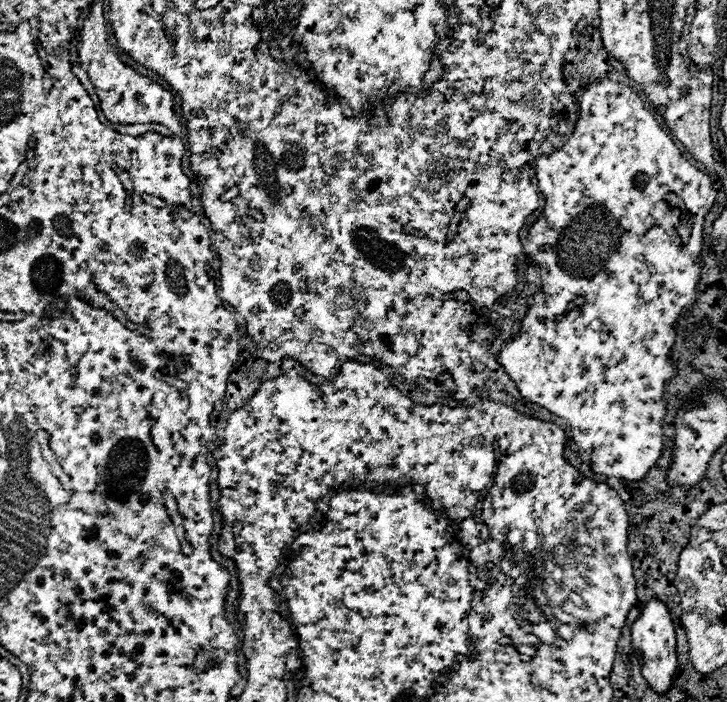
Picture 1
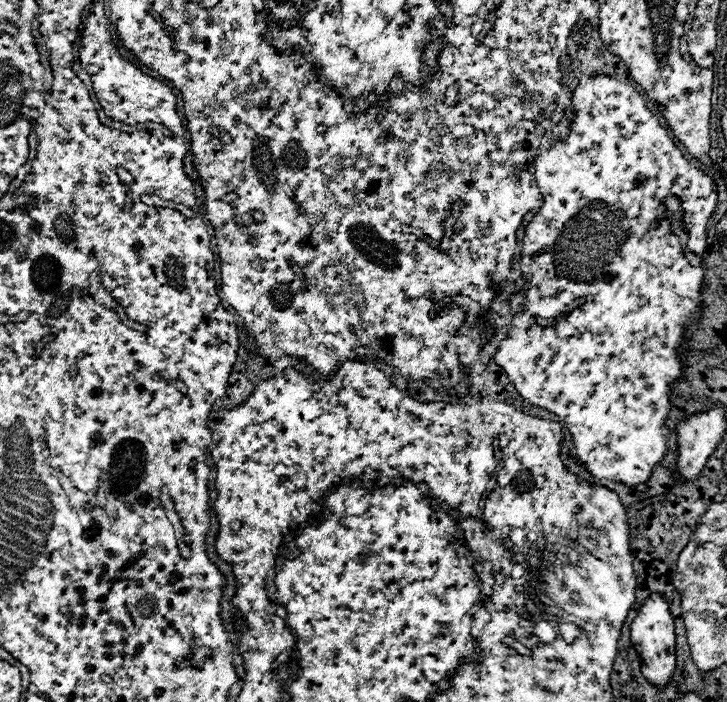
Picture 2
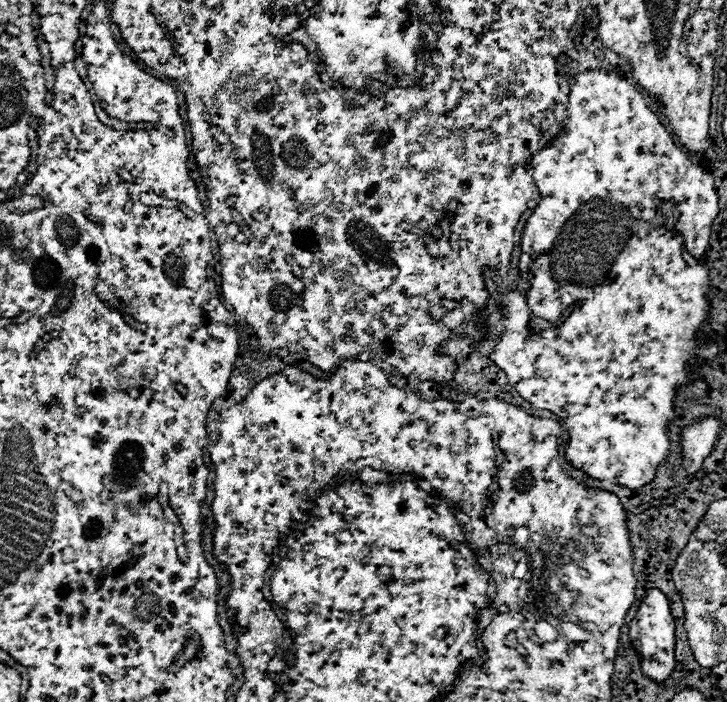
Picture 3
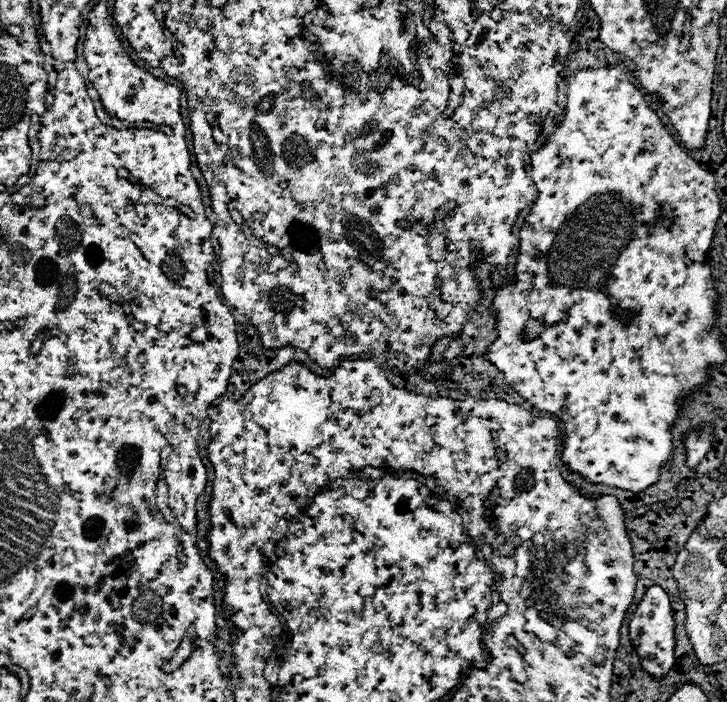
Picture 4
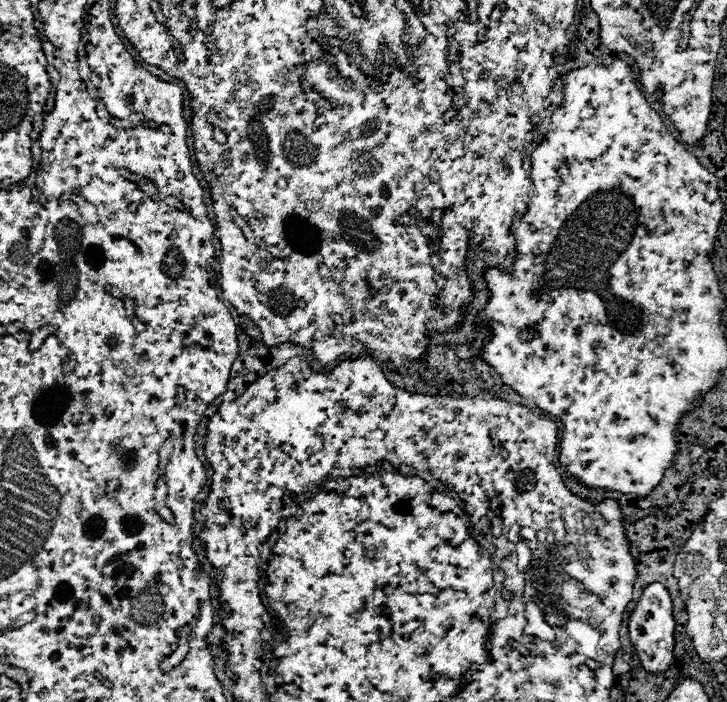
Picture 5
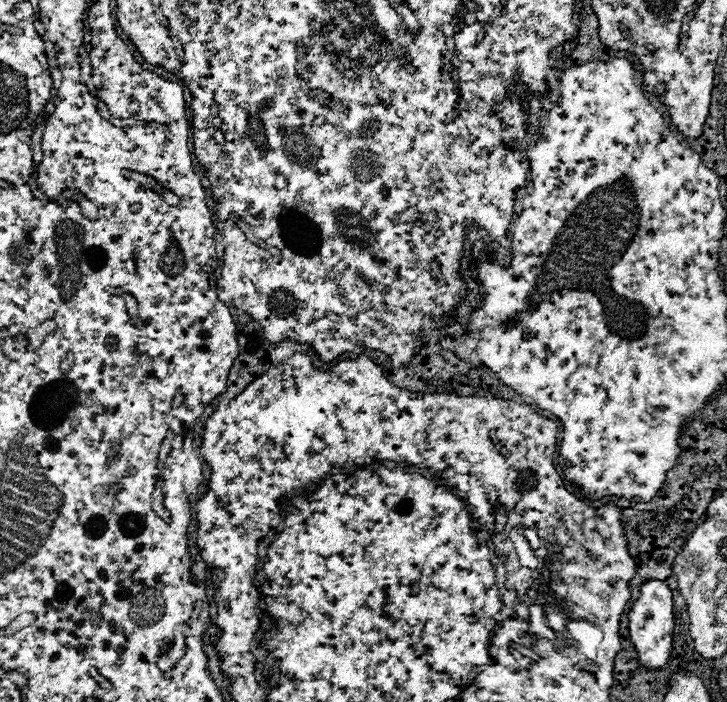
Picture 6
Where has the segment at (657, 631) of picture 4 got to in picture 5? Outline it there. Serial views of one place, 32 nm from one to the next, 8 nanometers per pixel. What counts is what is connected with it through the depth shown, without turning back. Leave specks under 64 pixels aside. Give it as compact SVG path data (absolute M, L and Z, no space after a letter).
M652 582L642 590L640 600L636 602L634 612L630 614L630 640L638 652L638 658L642 662L642 666L648 672L664 672L674 656L672 656L672 648L674 648L674 616L672 616L672 598L670 592L666 590L664 584L660 582Z

